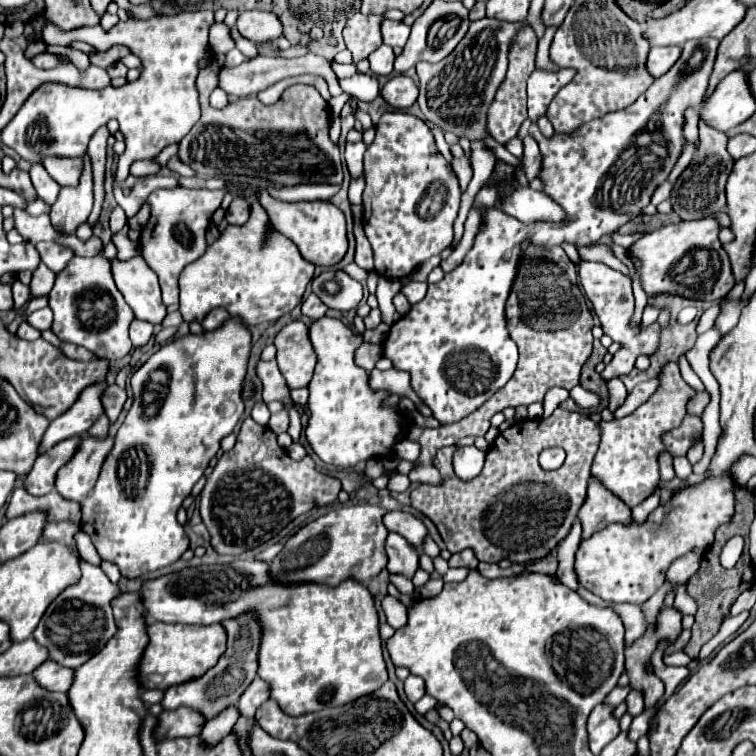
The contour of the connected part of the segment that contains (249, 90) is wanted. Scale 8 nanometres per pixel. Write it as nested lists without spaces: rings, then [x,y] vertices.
[[[307,53],[303,57],[297,57],[297,59],[275,59],[275,57],[255,57],[239,67],[221,67],[219,71],[219,87],[227,93],[227,95],[235,95],[235,97],[247,97],[247,95],[255,95],[263,89],[267,89],[269,85],[285,79],[285,77],[295,77],[295,75],[303,75],[303,73],[311,73],[311,75],[321,75],[327,79],[329,83],[329,91],[331,95],[341,95],[343,91],[339,89],[339,83],[337,83],[337,75],[333,73],[331,69],[331,63],[319,55],[313,55],[313,53]]]

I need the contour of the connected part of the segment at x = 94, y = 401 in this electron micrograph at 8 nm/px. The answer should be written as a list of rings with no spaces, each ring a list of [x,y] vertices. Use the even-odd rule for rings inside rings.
[[[107,383],[91,385],[91,389],[87,387],[69,411],[65,411],[63,415],[59,415],[57,419],[51,421],[51,425],[47,427],[47,431],[41,439],[39,453],[45,453],[47,449],[51,449],[53,445],[57,445],[63,439],[71,439],[71,437],[85,433],[97,421],[97,417],[103,413],[101,393],[103,393],[105,385]]]

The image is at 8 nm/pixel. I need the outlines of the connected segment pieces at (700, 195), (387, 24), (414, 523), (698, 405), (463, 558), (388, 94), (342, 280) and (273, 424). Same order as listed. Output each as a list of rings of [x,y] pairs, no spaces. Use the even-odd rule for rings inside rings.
[[[699,121],[699,147],[697,153],[691,159],[691,165],[681,173],[681,177],[675,181],[671,191],[671,207],[673,211],[683,219],[703,219],[717,211],[725,209],[725,183],[733,169],[733,157],[727,153],[727,135],[719,133],[717,129],[711,129],[709,125],[703,125]]]
[[[385,19],[381,31],[383,31],[383,43],[389,47],[405,47],[409,39],[409,27],[403,21]]]
[[[389,511],[383,517],[383,523],[389,531],[395,531],[407,539],[415,549],[419,549],[427,537],[427,527],[423,525],[421,519],[417,519],[411,513],[401,513],[401,511]]]
[[[705,391],[705,393],[697,393],[697,395],[689,401],[687,411],[689,411],[689,413],[695,413],[695,415],[701,415],[707,403],[709,403],[709,393],[707,393],[707,391]]]
[[[465,549],[461,553],[452,554],[448,560],[451,568],[468,567],[470,570],[477,569],[479,561],[471,549]]]
[[[397,75],[397,77],[393,77],[393,79],[387,81],[387,85],[383,87],[381,95],[383,95],[383,99],[385,99],[391,107],[407,109],[407,107],[411,107],[411,105],[417,101],[419,89],[417,89],[417,85],[413,83],[411,77],[407,77],[407,75]]]
[[[323,269],[313,281],[311,291],[331,309],[351,311],[359,305],[363,297],[363,289],[359,281],[351,279],[347,273],[339,269]]]
[[[285,405],[283,411],[271,415],[271,419],[269,419],[269,429],[279,435],[279,433],[286,432],[287,427],[289,427],[289,407]]]

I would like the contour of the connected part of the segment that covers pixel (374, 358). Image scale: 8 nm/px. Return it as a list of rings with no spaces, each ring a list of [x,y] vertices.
[[[362,343],[356,352],[360,352],[360,356],[355,354],[356,365],[367,371],[372,371],[375,363],[383,357],[383,347],[373,343]]]

